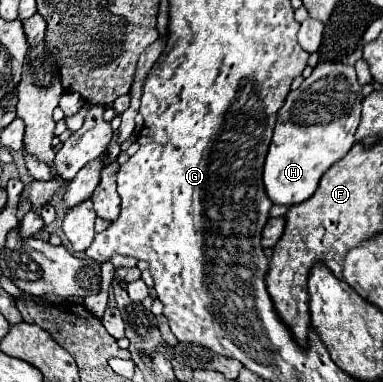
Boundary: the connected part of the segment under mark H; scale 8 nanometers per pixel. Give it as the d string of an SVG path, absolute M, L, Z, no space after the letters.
M320 63L316 65L314 73L302 81L302 85L288 93L284 105L278 111L274 137L266 155L264 163L264 187L272 203L278 205L298 205L314 195L318 189L320 177L338 161L342 159L354 141L354 133L360 125L360 111L362 111L362 87L356 79L356 69L344 63Z

